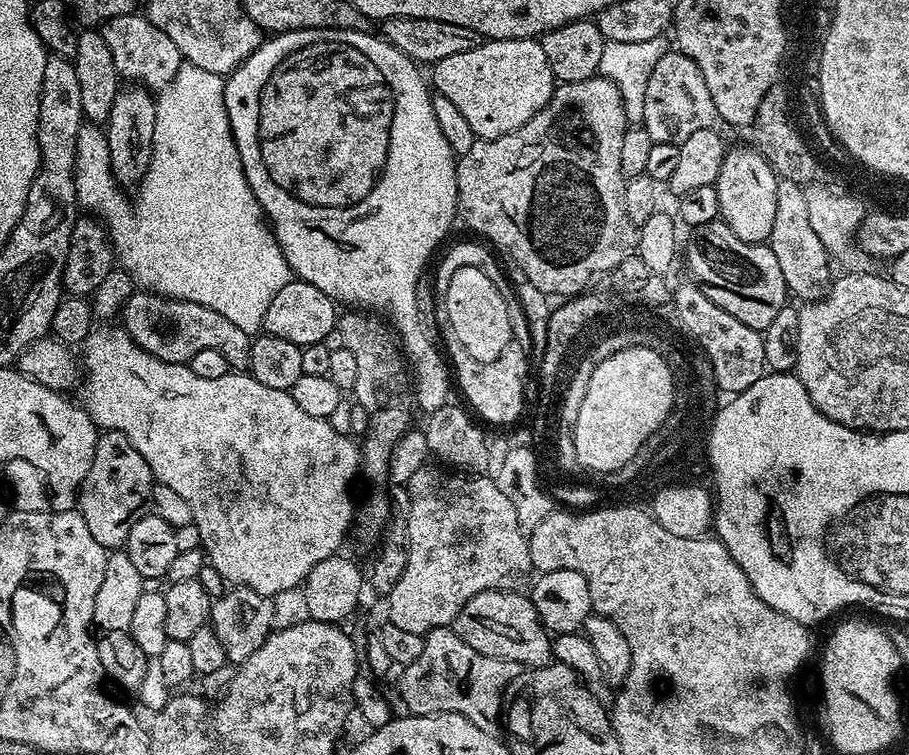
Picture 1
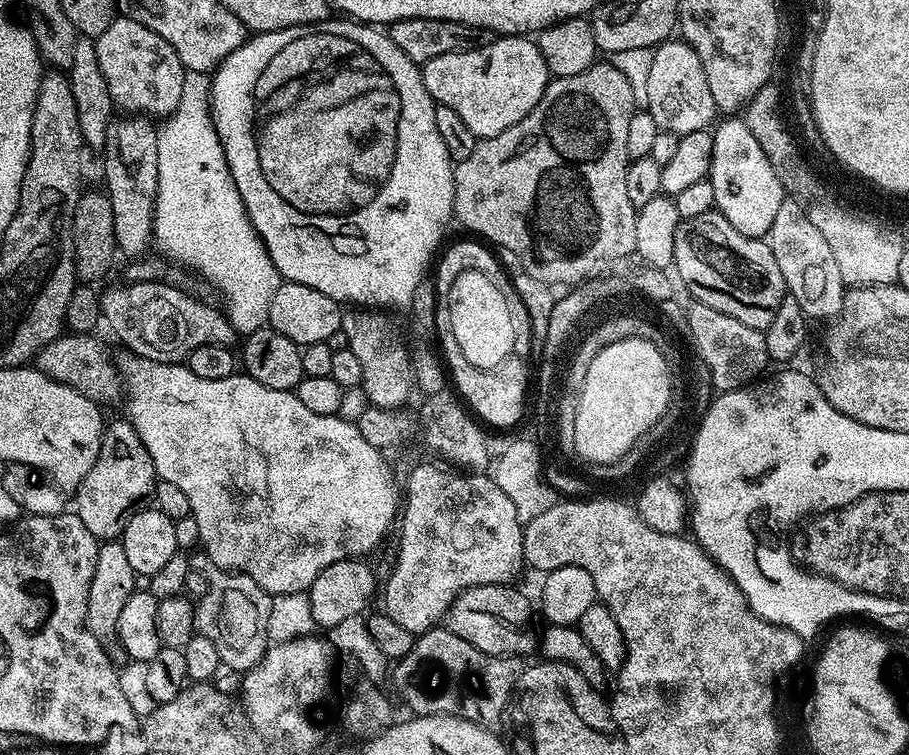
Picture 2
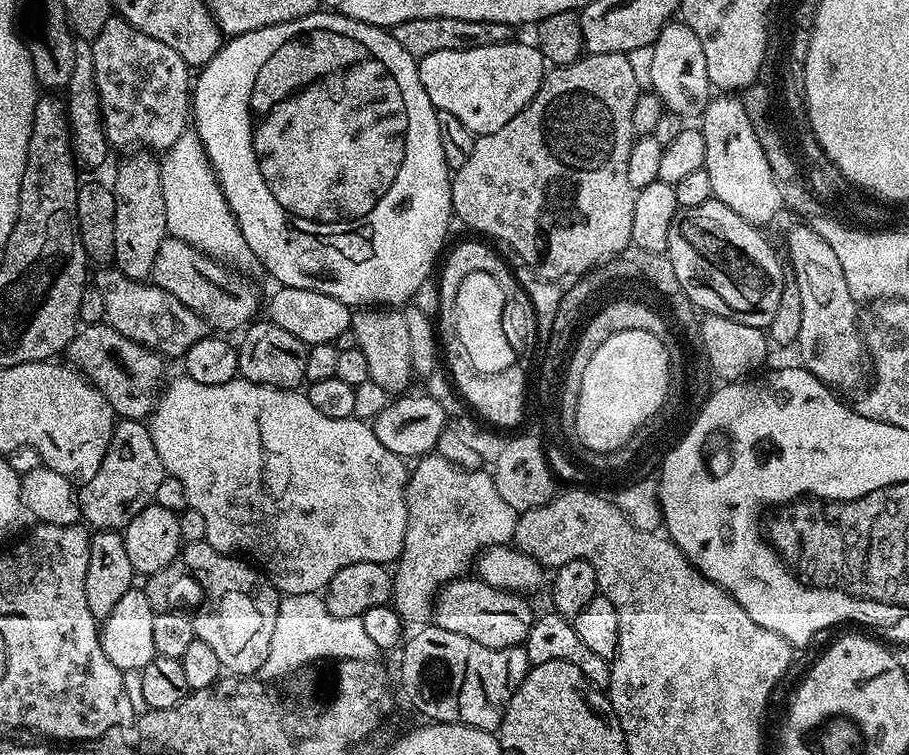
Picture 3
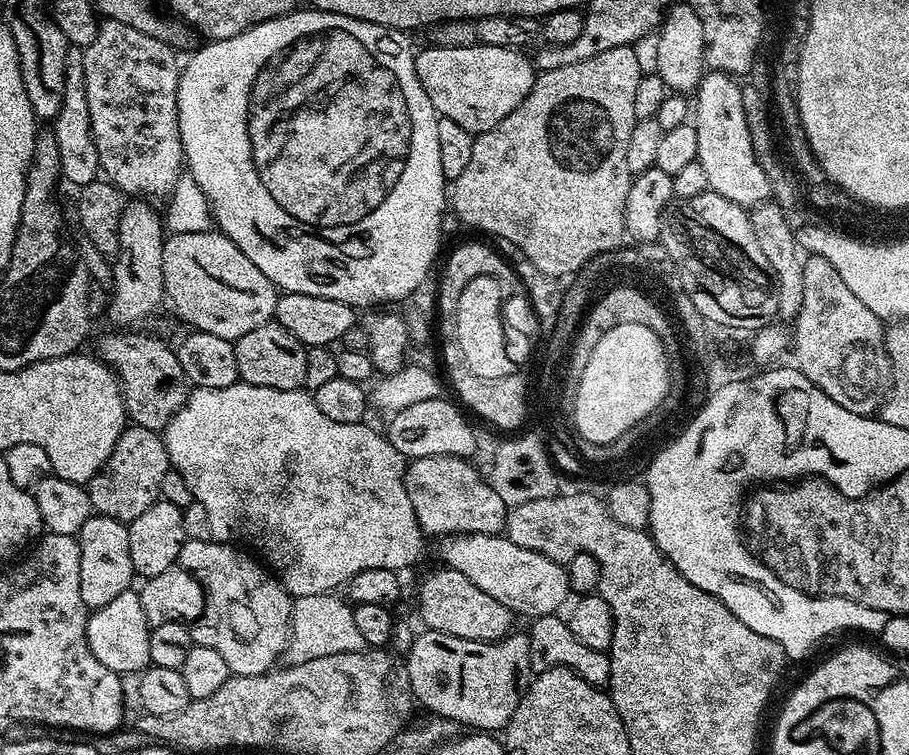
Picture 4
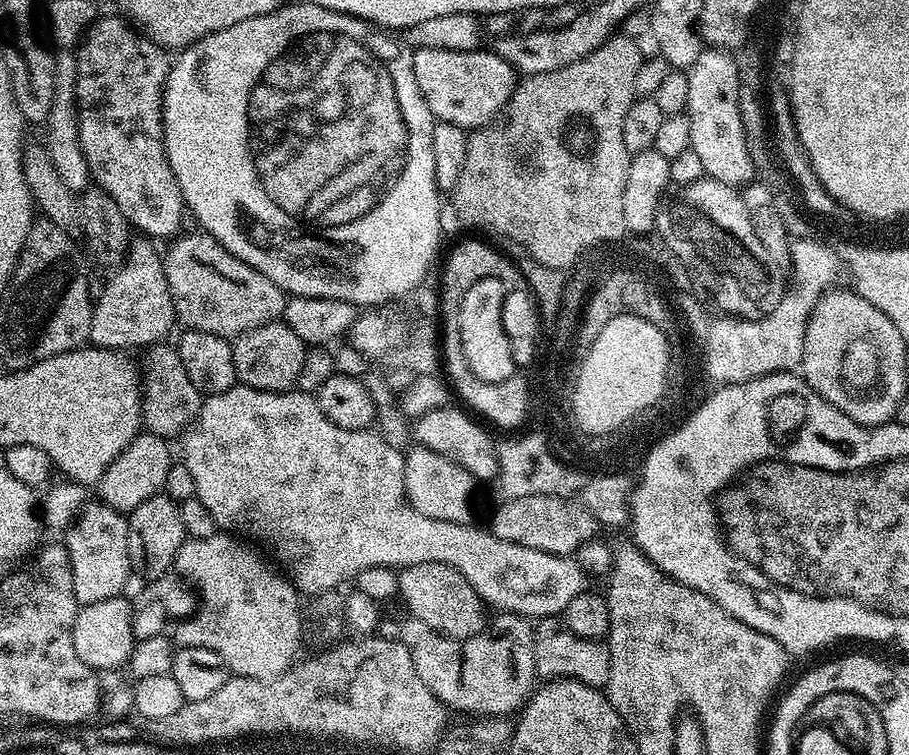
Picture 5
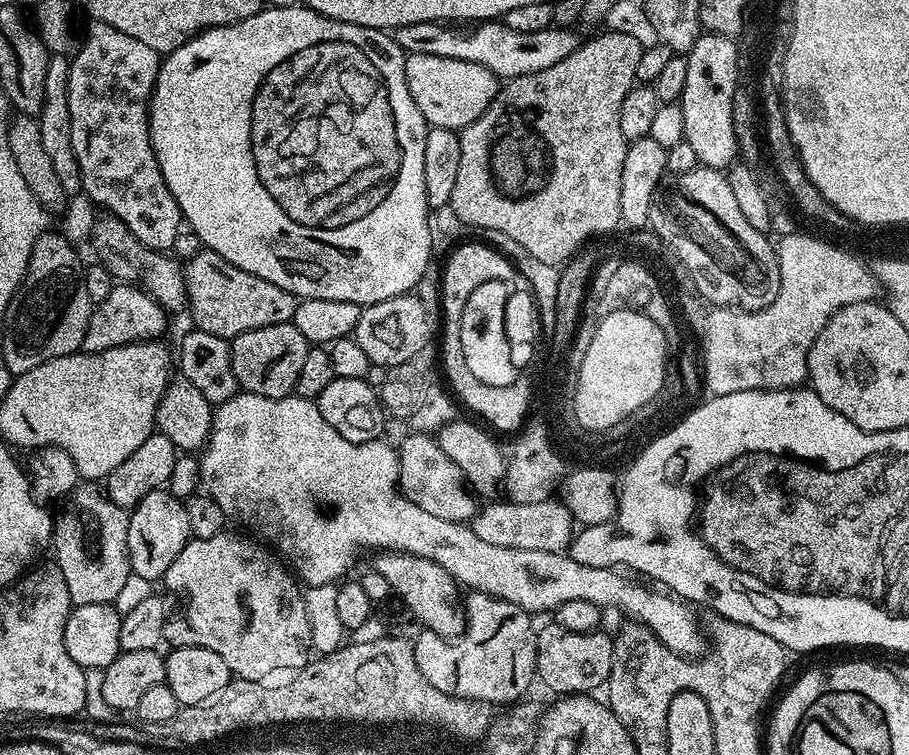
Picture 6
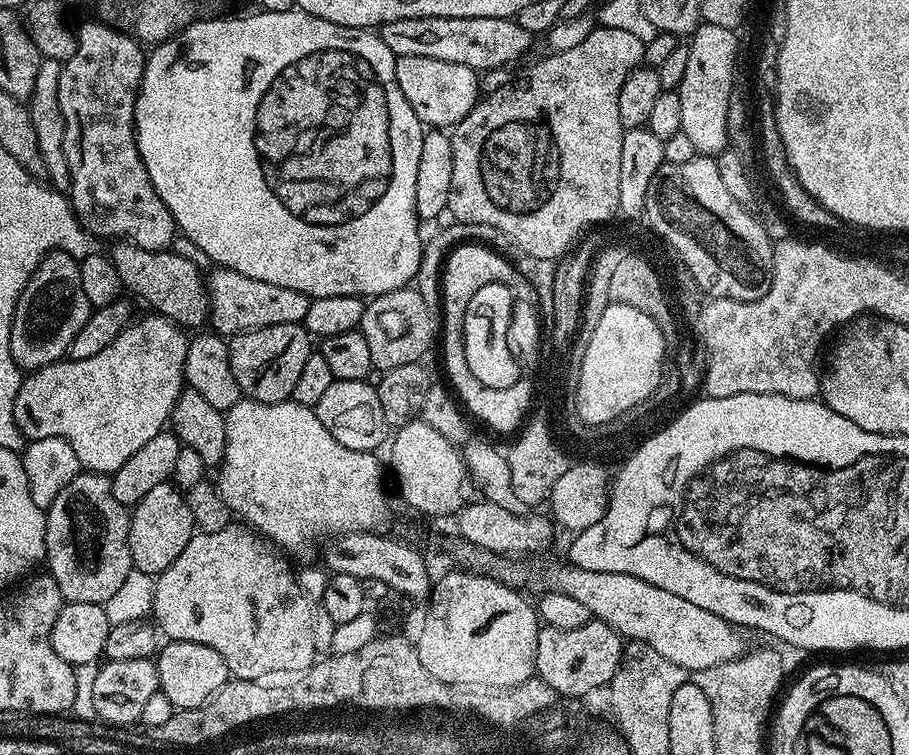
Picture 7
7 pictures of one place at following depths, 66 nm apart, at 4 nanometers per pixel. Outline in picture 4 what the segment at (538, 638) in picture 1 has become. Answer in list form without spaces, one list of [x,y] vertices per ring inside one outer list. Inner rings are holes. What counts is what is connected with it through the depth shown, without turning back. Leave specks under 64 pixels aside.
[[[447,566],[439,567],[420,584],[420,616],[425,629],[463,640],[503,640],[513,631],[514,614],[509,608],[490,598],[486,590],[478,590],[466,574]]]

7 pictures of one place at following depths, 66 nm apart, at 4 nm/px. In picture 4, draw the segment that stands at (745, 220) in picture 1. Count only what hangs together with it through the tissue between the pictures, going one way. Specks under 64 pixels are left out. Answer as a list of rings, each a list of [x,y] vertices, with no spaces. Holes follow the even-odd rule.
[[[705,71],[694,93],[694,123],[698,134],[696,158],[706,170],[711,191],[722,198],[730,198],[730,202],[739,204],[745,210],[751,210],[767,201],[772,196],[772,190],[766,171],[759,165],[751,145],[740,90],[741,85],[727,72]]]

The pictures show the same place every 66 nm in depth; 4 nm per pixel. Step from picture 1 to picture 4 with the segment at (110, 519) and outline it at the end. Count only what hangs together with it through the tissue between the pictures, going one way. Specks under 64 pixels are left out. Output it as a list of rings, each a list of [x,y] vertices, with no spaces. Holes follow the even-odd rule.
[[[129,423],[118,442],[114,442],[114,450],[110,450],[110,458],[106,458],[100,473],[86,485],[92,512],[106,518],[131,522],[138,518],[138,514],[142,514],[142,510],[160,499],[162,478],[166,478],[169,470],[163,435]]]

